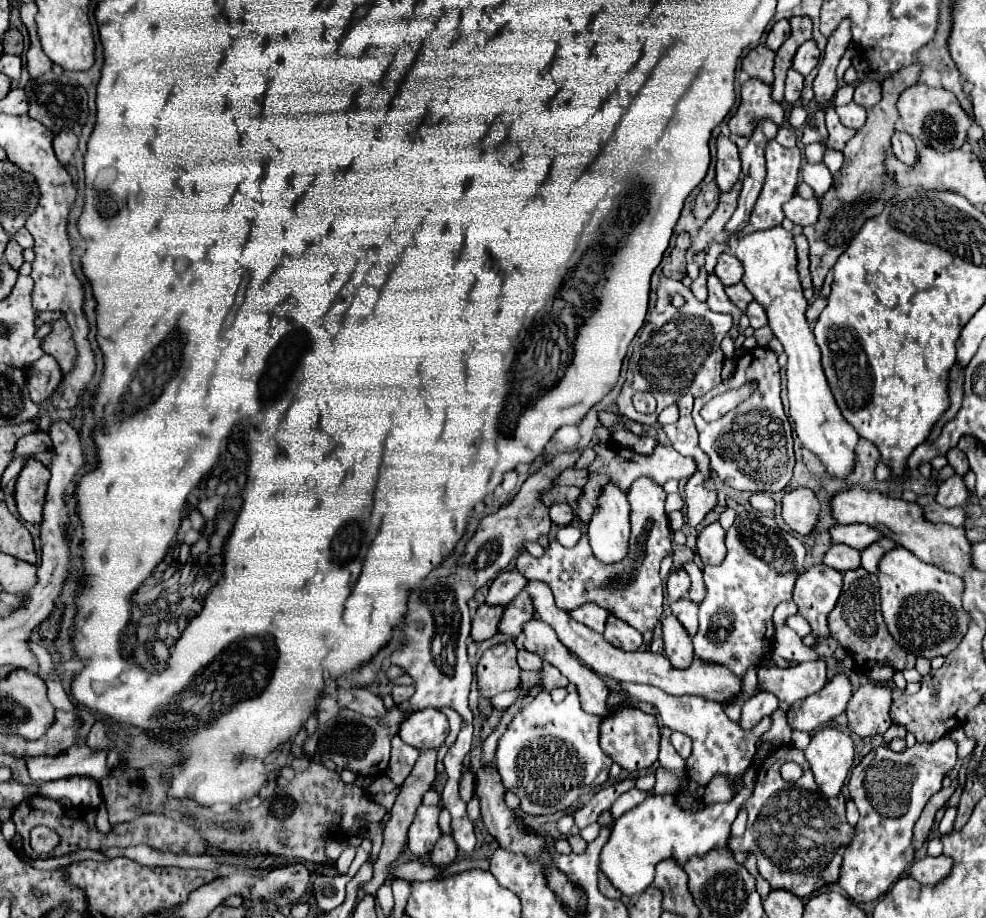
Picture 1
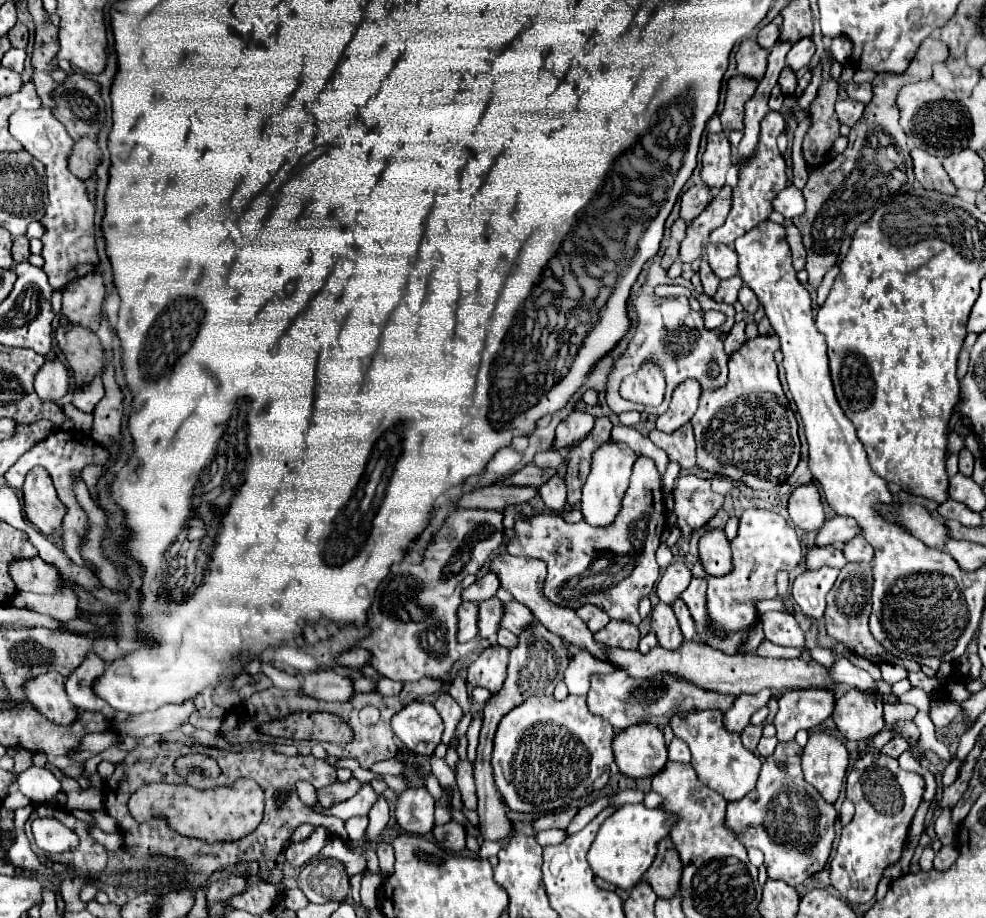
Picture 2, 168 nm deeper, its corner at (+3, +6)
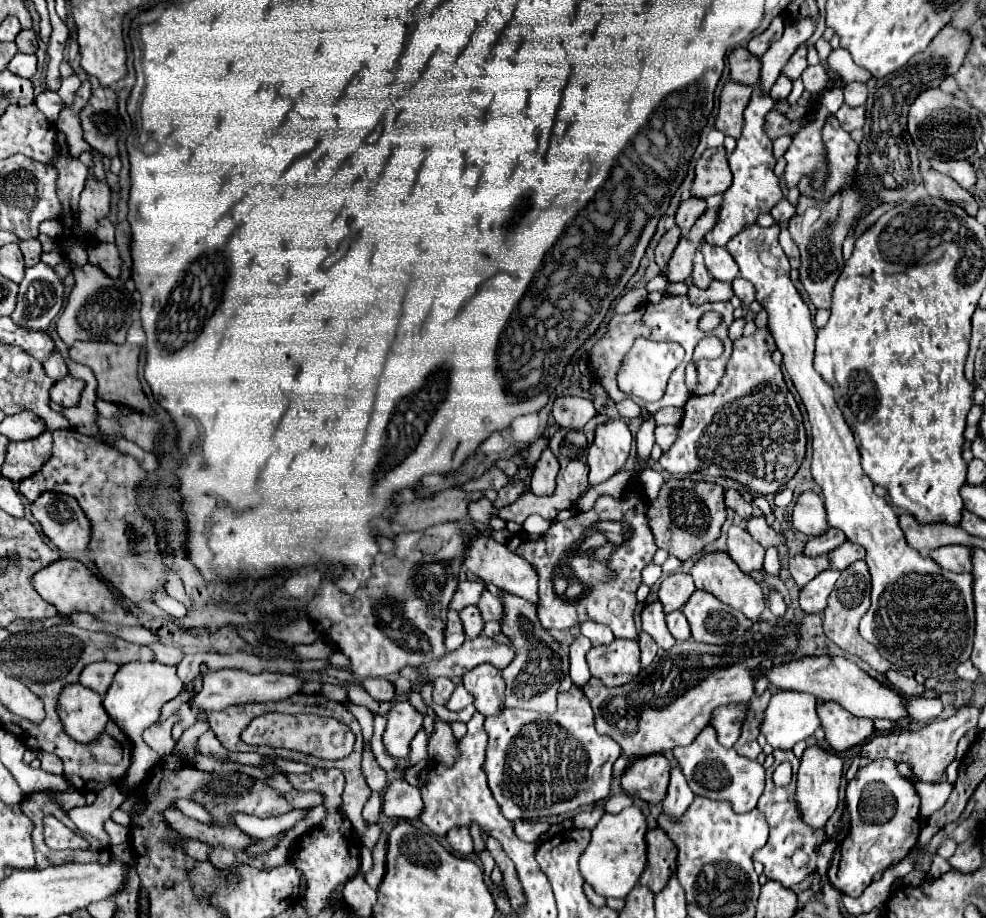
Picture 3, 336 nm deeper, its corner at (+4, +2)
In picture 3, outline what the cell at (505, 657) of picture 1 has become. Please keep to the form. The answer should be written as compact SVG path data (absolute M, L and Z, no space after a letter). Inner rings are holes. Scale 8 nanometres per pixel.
M482 663L468 671L464 677L464 687L474 695L474 707L484 717L496 715L502 709L504 701L504 679L494 665Z

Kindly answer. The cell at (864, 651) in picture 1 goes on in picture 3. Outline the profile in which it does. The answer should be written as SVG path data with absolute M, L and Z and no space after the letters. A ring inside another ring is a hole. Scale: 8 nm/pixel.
M856 561L848 569L842 571L840 579L836 581L836 589L828 597L828 607L824 609L824 633L832 643L836 643L846 653L852 653L852 655L860 657L874 671L886 673L890 669L888 661L884 661L884 657L880 657L880 653L876 653L876 649L870 643L866 643L858 633L858 621L866 615L868 607L870 607L870 573L868 573L868 565L864 561Z

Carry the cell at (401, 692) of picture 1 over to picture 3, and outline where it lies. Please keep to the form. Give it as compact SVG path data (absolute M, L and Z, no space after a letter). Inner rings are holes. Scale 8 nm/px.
M364 679L362 685L376 701L392 701L394 699L394 685L388 679Z

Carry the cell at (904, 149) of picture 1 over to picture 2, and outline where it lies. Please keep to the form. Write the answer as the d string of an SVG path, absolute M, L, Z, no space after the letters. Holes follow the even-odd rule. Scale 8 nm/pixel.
M913 149L913 165L915 165L913 167L915 177L919 179L919 183L925 189L947 193L947 195L957 193L955 185L951 183L949 175L945 173L945 169L937 157L929 157L929 153L921 153L921 149Z

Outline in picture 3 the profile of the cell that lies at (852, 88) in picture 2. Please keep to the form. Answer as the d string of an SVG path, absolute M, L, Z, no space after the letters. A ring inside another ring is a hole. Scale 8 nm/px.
M848 83L844 87L844 99L850 107L858 107L858 105L864 105L866 103L866 95L868 95L868 89L864 83Z

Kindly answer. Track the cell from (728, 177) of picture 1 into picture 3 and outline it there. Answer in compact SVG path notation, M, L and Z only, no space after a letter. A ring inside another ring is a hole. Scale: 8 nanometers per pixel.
M706 149L706 153L696 163L696 177L690 193L694 197L710 197L716 193L724 193L732 183L732 173L726 159L726 149Z

